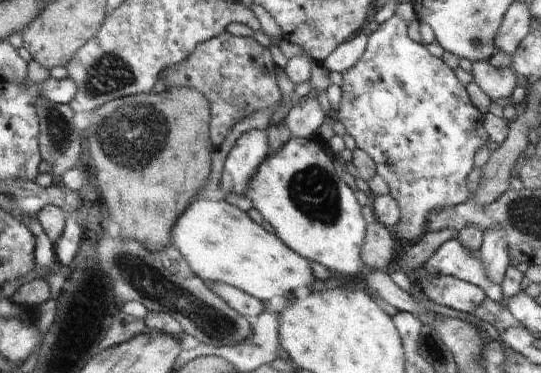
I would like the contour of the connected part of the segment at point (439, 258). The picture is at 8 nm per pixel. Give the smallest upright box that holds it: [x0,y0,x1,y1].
[423,237,501,301]

